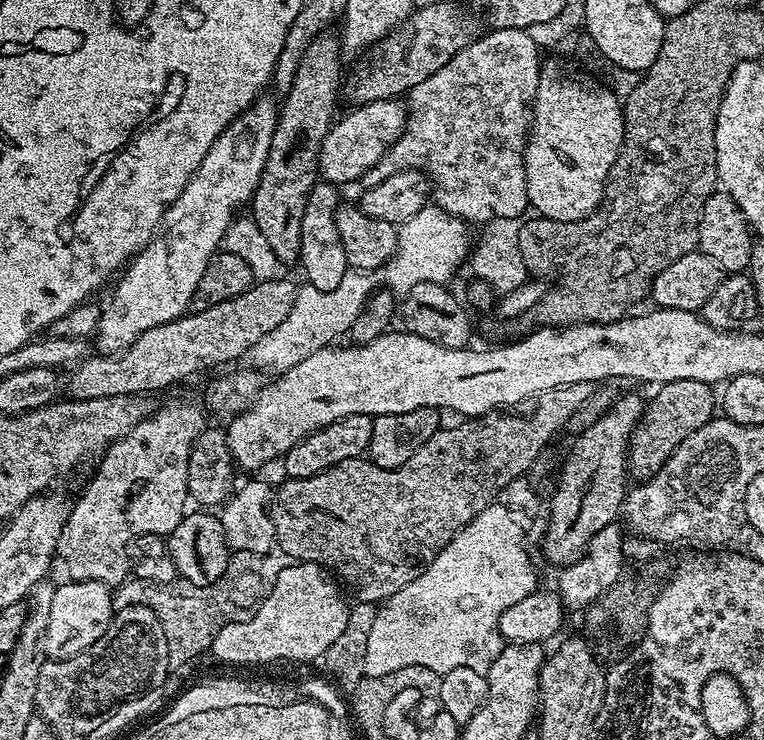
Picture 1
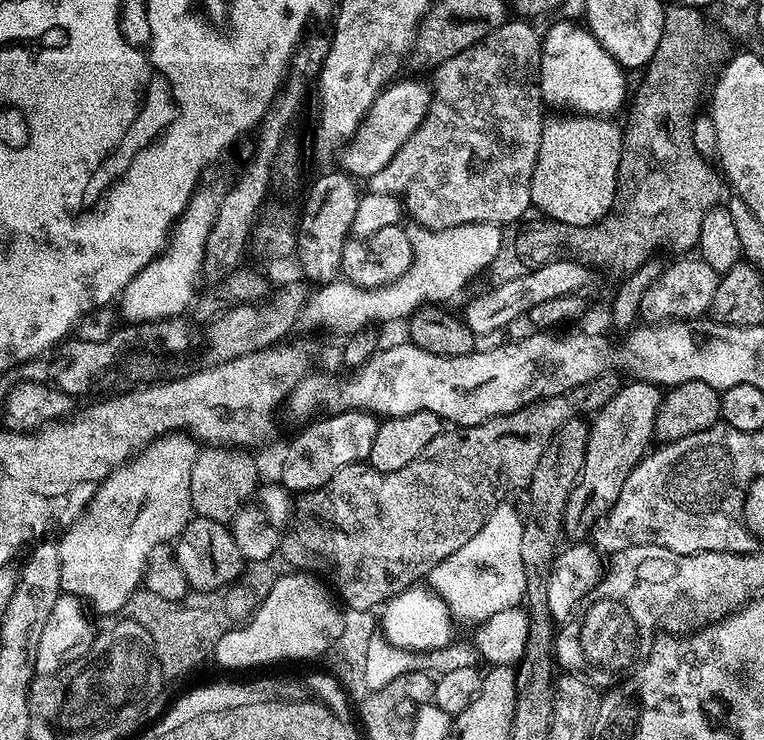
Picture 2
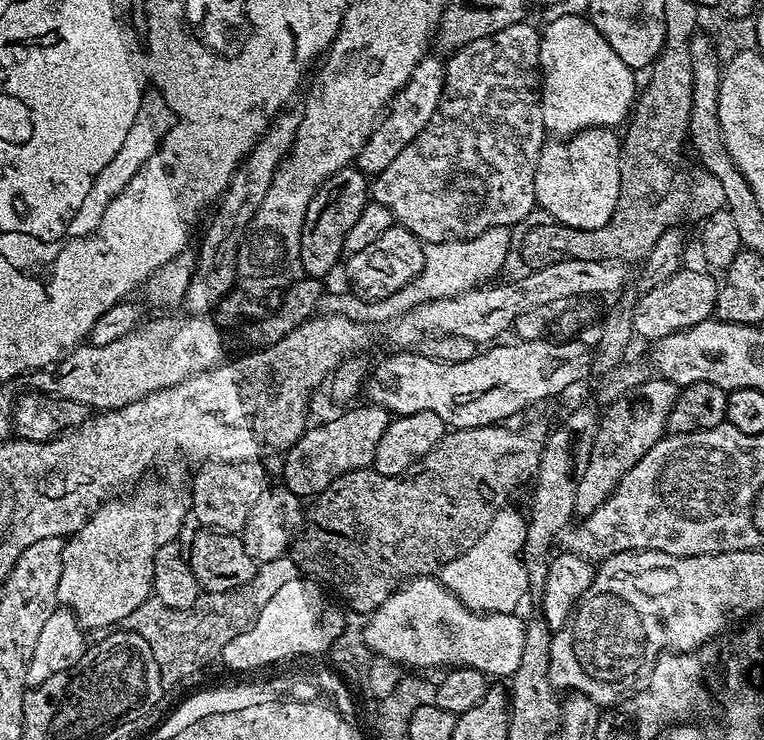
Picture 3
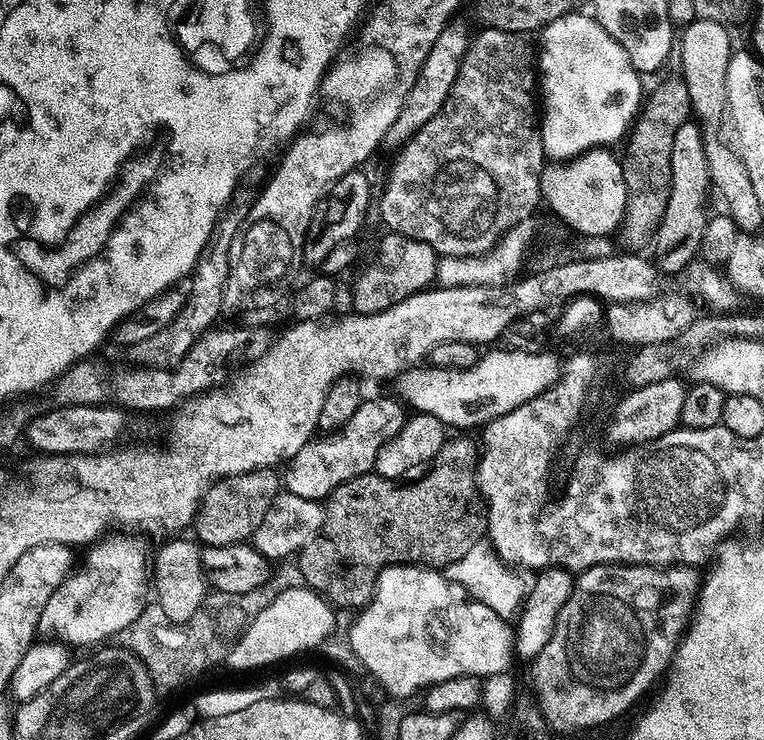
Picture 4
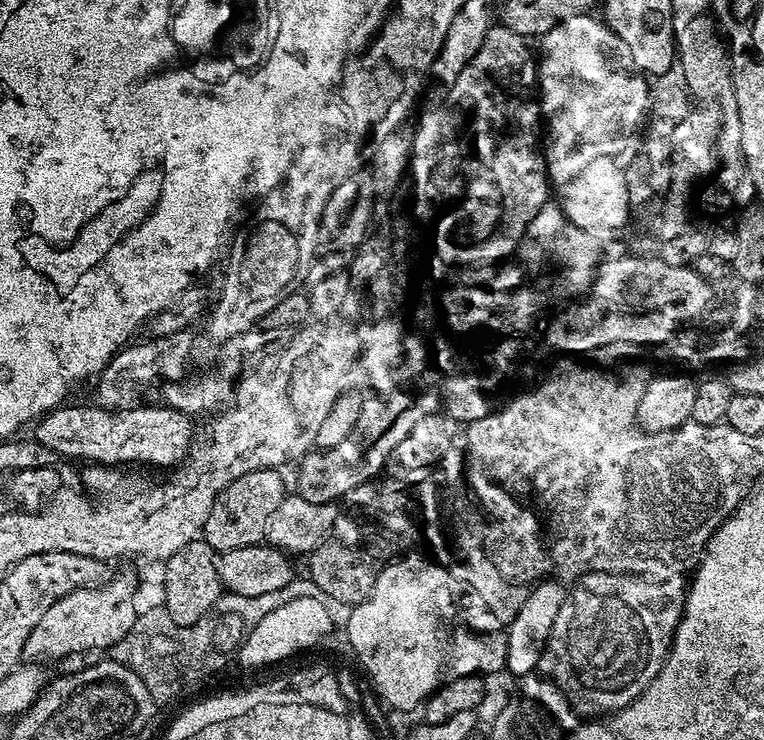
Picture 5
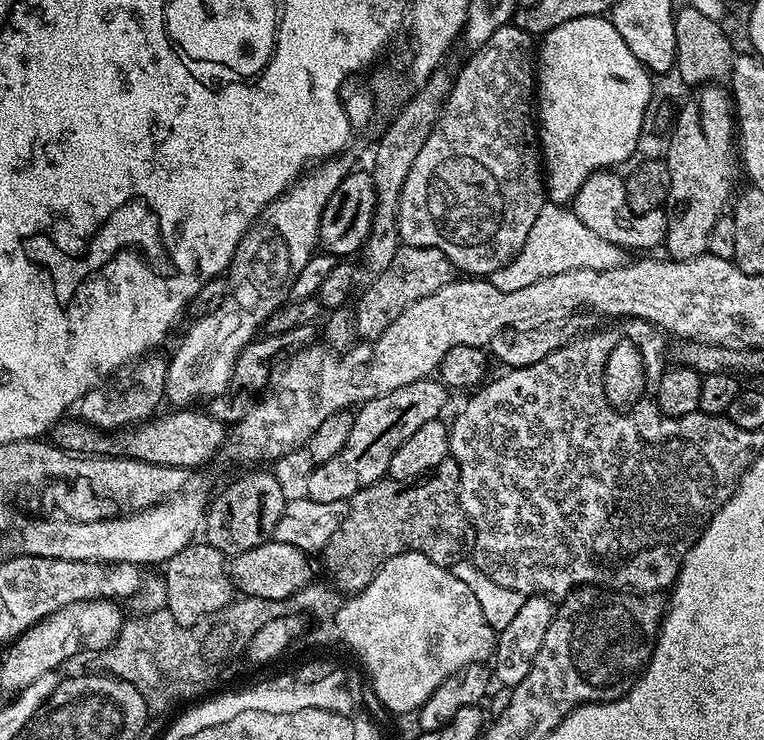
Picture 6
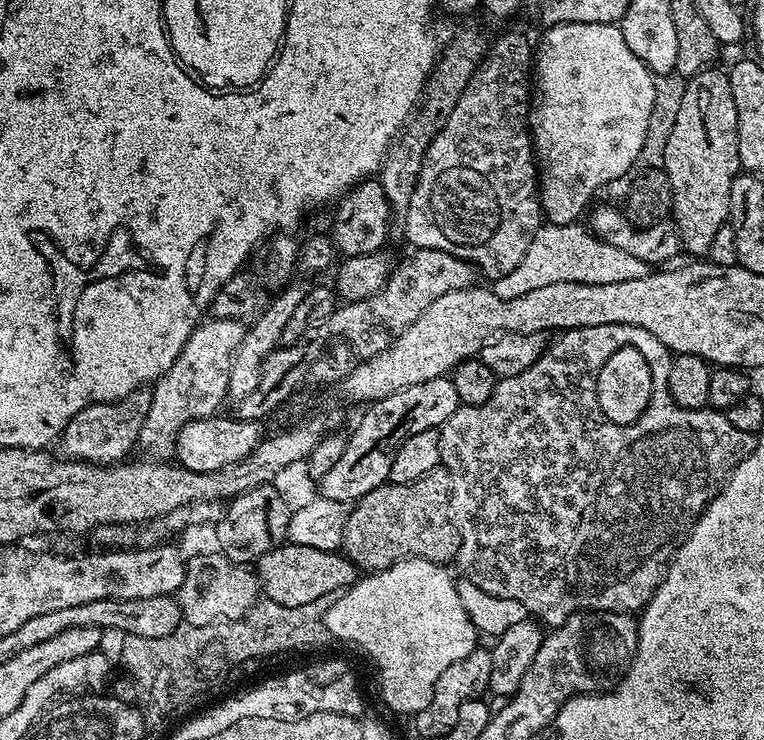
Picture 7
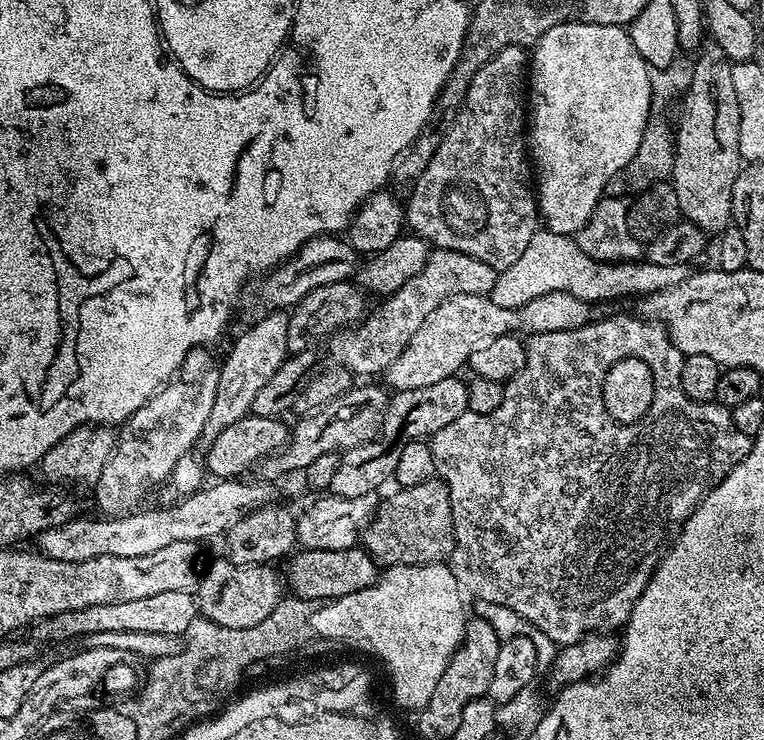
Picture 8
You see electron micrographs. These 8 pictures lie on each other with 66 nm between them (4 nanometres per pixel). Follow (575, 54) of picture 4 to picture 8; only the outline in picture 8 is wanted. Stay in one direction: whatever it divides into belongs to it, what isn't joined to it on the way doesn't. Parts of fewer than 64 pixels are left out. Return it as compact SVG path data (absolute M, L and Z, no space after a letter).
M569 22L559 24L546 34L534 45L530 52L530 123L526 128L526 144L530 149L530 160L540 171L540 180L538 176L538 216L542 221L543 227L554 234L568 235L575 237L588 224L594 212L597 210L601 197L604 196L604 188L620 175L620 171L634 158L638 150L638 142L642 142L642 130L646 130L648 121L648 111L652 105L652 76L647 67L639 63L632 64L634 53L632 45L628 39L628 33L624 28L615 28L614 26L602 26L601 24L590 24L587 22Z

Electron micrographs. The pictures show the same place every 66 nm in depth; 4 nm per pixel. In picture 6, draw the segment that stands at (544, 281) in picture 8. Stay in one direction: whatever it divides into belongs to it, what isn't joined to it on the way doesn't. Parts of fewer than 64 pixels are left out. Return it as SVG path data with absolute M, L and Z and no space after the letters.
M546 202L539 211L538 218L534 220L519 254L506 266L492 272L488 279L498 290L513 293L557 274L580 269L598 272L618 269L629 263L629 260L629 253L625 249L614 246L612 242L606 242L604 238L595 234L594 230L587 229L572 209Z

